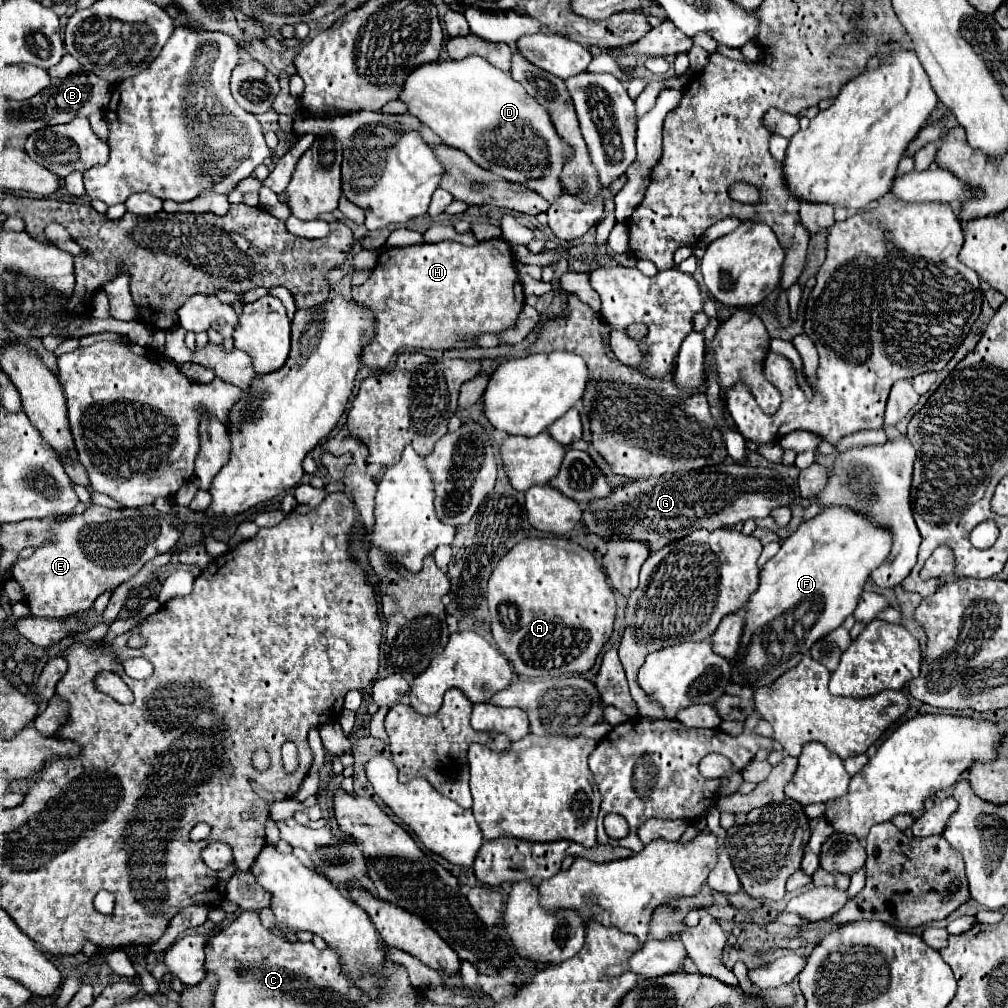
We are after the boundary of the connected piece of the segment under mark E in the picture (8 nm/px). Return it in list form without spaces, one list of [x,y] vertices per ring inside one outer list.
[[[94,505],[78,517],[74,515],[60,521],[52,533],[52,541],[36,549],[28,559],[18,561],[12,569],[12,575],[24,589],[26,603],[32,615],[46,619],[64,619],[88,611],[98,595],[116,591],[122,583],[130,581],[144,567],[144,563],[154,559],[158,553],[170,551],[178,539],[178,523],[170,515],[160,513],[154,505],[142,505],[136,509],[108,509]]]

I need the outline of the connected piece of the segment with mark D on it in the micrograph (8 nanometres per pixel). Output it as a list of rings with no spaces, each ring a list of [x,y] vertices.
[[[472,55],[460,61],[430,61],[418,65],[398,97],[408,105],[408,113],[428,125],[444,145],[464,151],[484,169],[534,189],[546,201],[562,195],[558,175],[566,159],[572,157],[570,147],[558,137],[546,109],[530,97],[510,73]]]

